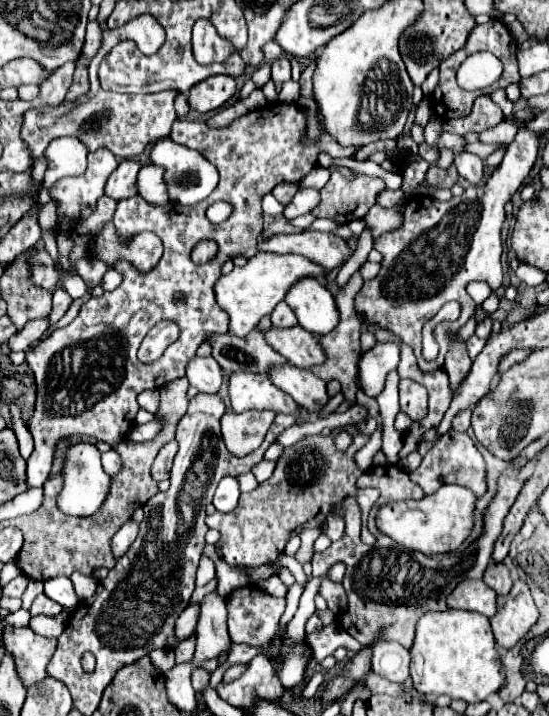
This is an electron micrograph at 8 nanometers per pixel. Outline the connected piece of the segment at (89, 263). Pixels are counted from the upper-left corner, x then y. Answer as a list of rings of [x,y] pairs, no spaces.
[[[81,259],[75,263],[75,267],[77,267],[77,273],[87,281],[91,289],[101,283],[105,271],[109,269],[103,261],[97,261],[97,259]]]

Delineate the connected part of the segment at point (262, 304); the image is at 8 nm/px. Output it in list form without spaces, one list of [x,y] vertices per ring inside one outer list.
[[[257,253],[255,257],[251,257],[247,261],[245,267],[235,267],[229,275],[223,275],[215,285],[215,293],[217,293],[219,305],[229,313],[229,331],[239,337],[245,337],[253,329],[257,329],[259,321],[265,315],[271,315],[275,305],[285,299],[289,287],[293,287],[297,281],[301,281],[305,277],[321,279],[325,275],[327,275],[327,271],[321,265],[309,261],[301,255]]]

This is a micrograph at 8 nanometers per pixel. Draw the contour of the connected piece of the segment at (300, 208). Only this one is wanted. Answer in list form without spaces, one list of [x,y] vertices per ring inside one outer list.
[[[303,187],[303,189],[293,197],[293,201],[285,207],[283,217],[295,219],[295,217],[299,217],[299,215],[305,215],[305,213],[309,213],[313,207],[317,207],[319,201],[321,201],[321,199],[319,199],[319,191],[317,191],[317,189],[313,189],[313,187]]]

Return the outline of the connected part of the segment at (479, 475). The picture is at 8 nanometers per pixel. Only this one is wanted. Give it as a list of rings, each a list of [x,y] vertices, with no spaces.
[[[449,431],[443,437],[439,437],[435,443],[435,447],[429,449],[421,461],[421,465],[409,473],[411,481],[417,483],[425,495],[431,495],[433,491],[437,491],[443,483],[457,483],[457,485],[465,485],[469,487],[477,497],[485,495],[487,491],[487,467],[483,461],[483,455],[477,451],[477,447],[473,445],[471,437],[467,433],[459,433],[459,431]]]

